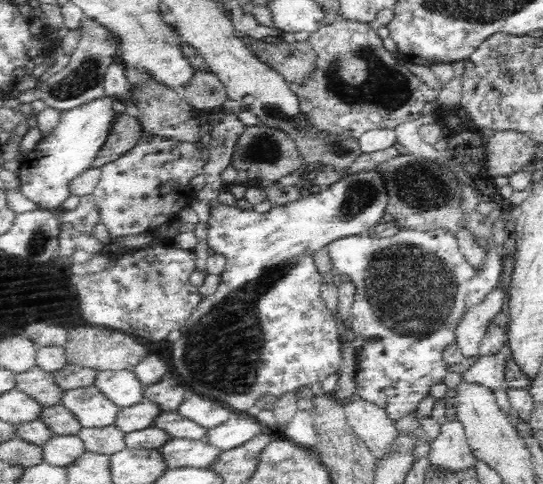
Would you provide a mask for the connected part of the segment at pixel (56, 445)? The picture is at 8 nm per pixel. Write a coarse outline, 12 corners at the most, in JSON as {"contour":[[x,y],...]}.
{"contour":[[79,435],[51,436],[45,461],[68,467],[85,454]]}

